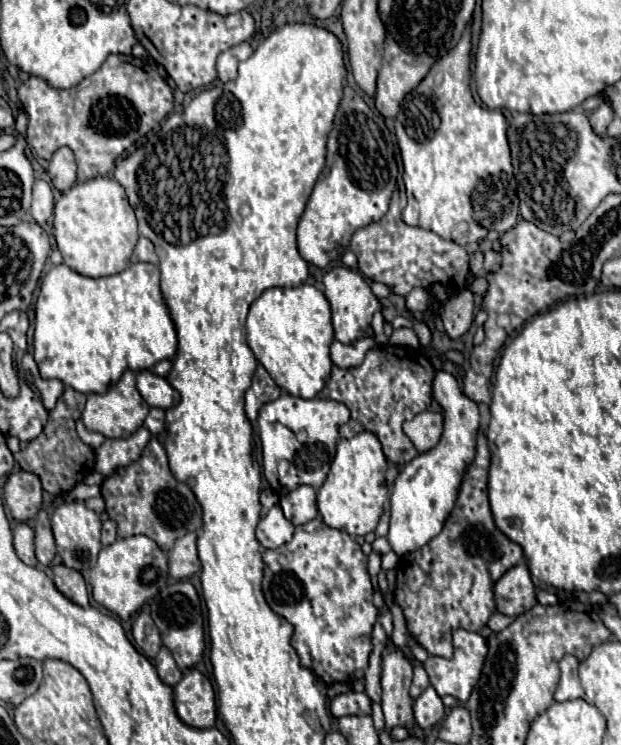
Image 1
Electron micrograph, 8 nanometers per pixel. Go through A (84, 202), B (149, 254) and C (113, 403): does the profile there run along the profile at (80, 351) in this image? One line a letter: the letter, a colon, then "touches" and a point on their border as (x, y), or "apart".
A: touches (93, 277)
B: touches (144, 262)
C: touches (114, 384)

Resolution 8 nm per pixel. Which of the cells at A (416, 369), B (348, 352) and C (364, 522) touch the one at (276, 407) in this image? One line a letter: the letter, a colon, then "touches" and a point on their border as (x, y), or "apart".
A: touches (346, 407)
B: apart
C: touches (330, 465)

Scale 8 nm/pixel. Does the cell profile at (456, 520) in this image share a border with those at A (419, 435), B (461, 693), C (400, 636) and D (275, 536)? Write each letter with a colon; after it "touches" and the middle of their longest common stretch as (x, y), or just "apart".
A: apart
B: touches (452, 644)
C: touches (403, 614)
D: apart

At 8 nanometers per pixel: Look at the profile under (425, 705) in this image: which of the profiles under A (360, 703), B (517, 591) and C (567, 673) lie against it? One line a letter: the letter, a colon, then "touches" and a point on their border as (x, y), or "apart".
A: apart
B: apart
C: apart

